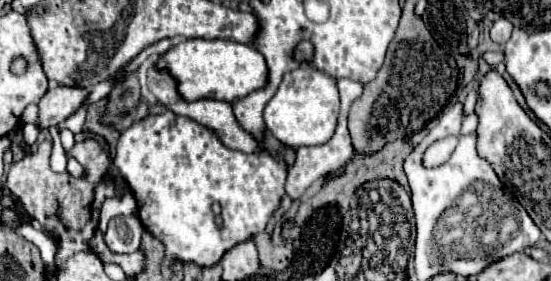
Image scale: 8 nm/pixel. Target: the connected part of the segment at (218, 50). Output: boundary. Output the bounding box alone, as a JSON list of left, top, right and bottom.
[158,40,268,102]

